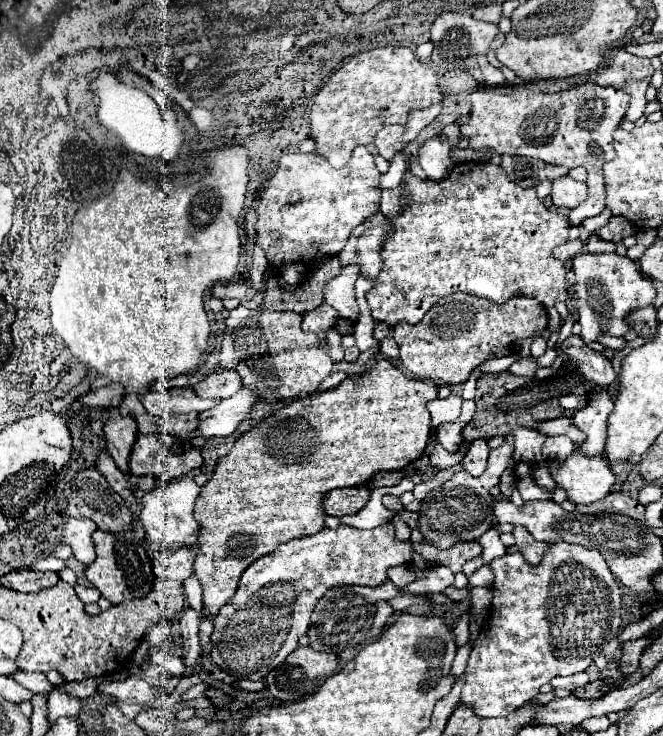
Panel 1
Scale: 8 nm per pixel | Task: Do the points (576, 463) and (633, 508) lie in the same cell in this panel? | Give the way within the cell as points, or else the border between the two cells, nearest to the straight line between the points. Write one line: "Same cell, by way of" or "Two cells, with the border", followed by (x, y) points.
Two cells, with the border (574, 504), (591, 505), (595, 502), (598, 502), (599, 500), (603, 500), (605, 496), (608, 496), (610, 493), (612, 493)

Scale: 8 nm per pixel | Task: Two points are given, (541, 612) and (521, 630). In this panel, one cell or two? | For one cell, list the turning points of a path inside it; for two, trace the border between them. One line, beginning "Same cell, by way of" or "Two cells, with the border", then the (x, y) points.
Same cell, by way of (534, 623), (526, 634)

